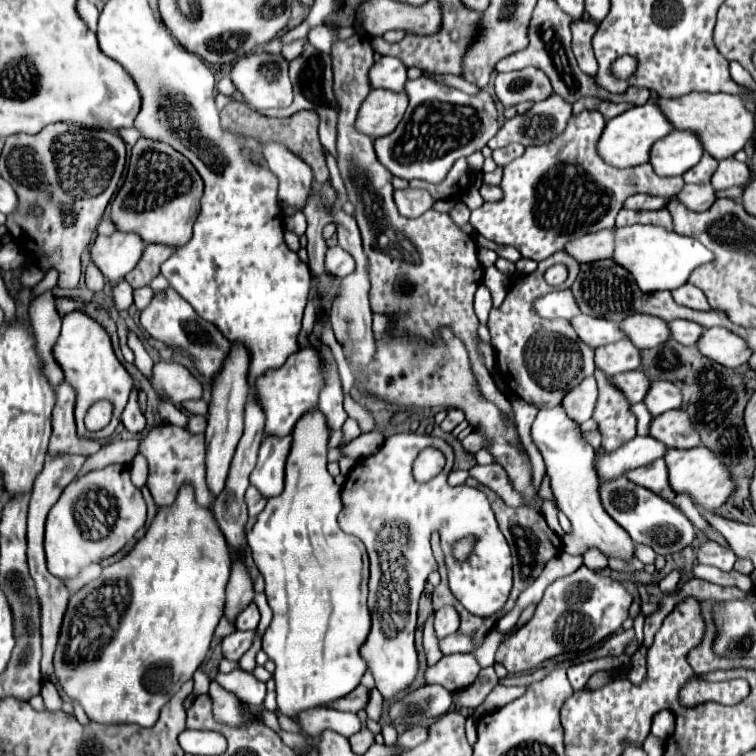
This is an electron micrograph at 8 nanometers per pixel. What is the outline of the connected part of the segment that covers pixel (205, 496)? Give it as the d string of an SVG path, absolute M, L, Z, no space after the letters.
M163 423L153 427L141 437L139 453L149 461L149 479L147 487L157 503L157 507L171 507L181 485L189 483L195 489L195 499L201 507L211 505L211 493L205 483L205 437L193 435L183 427Z

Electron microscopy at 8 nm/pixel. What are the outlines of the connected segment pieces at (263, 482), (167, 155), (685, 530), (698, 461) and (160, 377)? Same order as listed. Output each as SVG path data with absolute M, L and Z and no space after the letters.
M265 435L259 447L259 459L251 473L251 485L255 485L267 499L283 491L285 461L291 451L293 437Z
M141 137L129 159L127 177L111 203L111 217L119 231L139 233L145 243L161 243L179 247L193 237L193 223L199 213L203 195L203 179L173 147Z
M619 477L611 483L603 483L601 501L603 501L605 511L609 511L609 515L631 535L635 543L649 545L655 553L671 555L671 553L683 551L695 539L695 527L683 515L681 509L677 509L667 499L661 499L653 491L631 483L627 477Z
M695 447L695 449L667 449L665 463L669 469L669 483L673 491L687 491L697 505L703 509L717 509L721 507L737 489L735 479L729 471L729 465L709 451L707 447Z
M161 361L153 367L153 385L167 401L173 405L189 401L189 399L201 399L203 387L201 383L191 375L191 371L179 363L173 361Z

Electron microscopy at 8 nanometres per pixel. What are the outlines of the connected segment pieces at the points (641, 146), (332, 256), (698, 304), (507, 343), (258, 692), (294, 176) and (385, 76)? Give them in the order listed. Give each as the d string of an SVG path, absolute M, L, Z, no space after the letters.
M649 101L649 103L641 105L641 107L631 107L629 111L625 111L619 117L609 119L607 125L605 125L605 131L603 131L601 139L599 139L597 151L609 165L615 165L615 167L621 167L621 169L623 167L635 167L635 165L647 163L653 143L657 139L663 139L671 131L675 131L675 127L669 123L665 113L659 111L659 105Z
M335 245L335 247L331 247L331 249L327 251L325 267L327 267L327 271L329 271L335 279L343 279L345 275L353 273L355 263L353 263L353 257L351 257L347 251L341 251L341 247Z
M685 283L685 285L677 287L677 289L673 291L673 299L675 299L677 303L685 305L685 307L691 307L691 309L701 309L701 311L711 309L711 307L709 307L709 301L705 299L705 293L703 293L699 287L691 285L691 283Z
M557 251L549 259L541 261L537 271L527 275L525 279L517 275L511 277L511 285L503 305L491 311L489 323L487 323L501 375L505 377L511 391L515 391L529 405L537 405L537 407L561 405L561 399L565 397L565 393L569 393L571 387L575 387L581 379L593 375L595 371L593 349L587 343L581 343L581 339L577 343L577 333L573 331L569 321L539 319L531 309L531 303L537 297L553 291L553 287L547 285L547 281L543 279L543 273L547 267L555 263L567 265L569 277L561 285L561 289L569 289L579 273L579 263L571 255L565 255L565 251Z
M235 669L227 675L219 673L217 683L227 687L229 691L233 691L249 707L255 707L255 705L263 703L263 699L265 699L265 683L257 681L251 673L245 673L241 669Z
M269 143L263 147L267 167L279 177L279 201L283 207L301 207L309 199L313 187L311 167L283 143Z
M381 57L369 71L371 85L377 89L389 91L405 91L407 83L407 67L397 57Z

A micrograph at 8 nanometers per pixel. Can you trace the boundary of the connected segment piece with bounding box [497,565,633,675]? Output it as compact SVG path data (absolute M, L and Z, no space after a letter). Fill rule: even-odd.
M581 565L575 573L557 579L545 589L545 595L529 623L501 643L497 661L501 661L509 673L519 675L527 669L535 669L555 655L585 651L621 629L621 623L629 617L631 603L633 595L623 581L603 577Z

